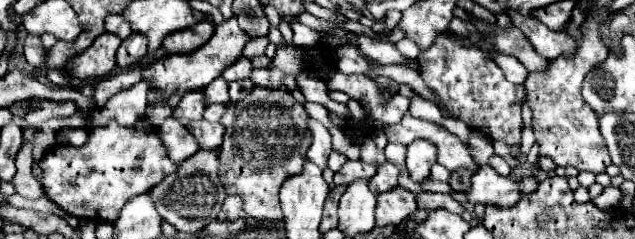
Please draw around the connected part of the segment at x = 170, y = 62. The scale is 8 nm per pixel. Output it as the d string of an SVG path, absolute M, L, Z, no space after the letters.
M233 16L233 18L225 20L223 24L215 26L215 34L207 40L205 46L201 46L199 50L189 52L189 54L169 54L169 56L149 64L143 72L143 78L151 80L153 86L161 88L165 92L165 96L173 94L175 90L187 92L187 90L195 90L195 88L205 88L209 82L219 78L227 66L231 66L233 62L237 62L241 58L247 40L249 40L247 32L243 32L239 28L237 16Z

